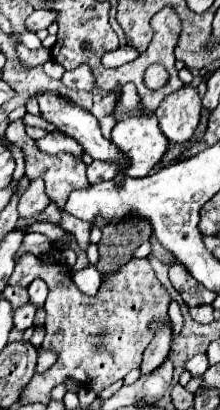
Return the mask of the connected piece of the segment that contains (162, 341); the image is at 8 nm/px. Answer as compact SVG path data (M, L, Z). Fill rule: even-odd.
M153 322L151 328L155 330L155 338L151 340L151 344L147 346L147 350L143 354L143 364L141 364L143 374L149 374L157 366L161 366L167 360L169 352L171 352L171 340L173 340L171 322L165 322L165 324Z

